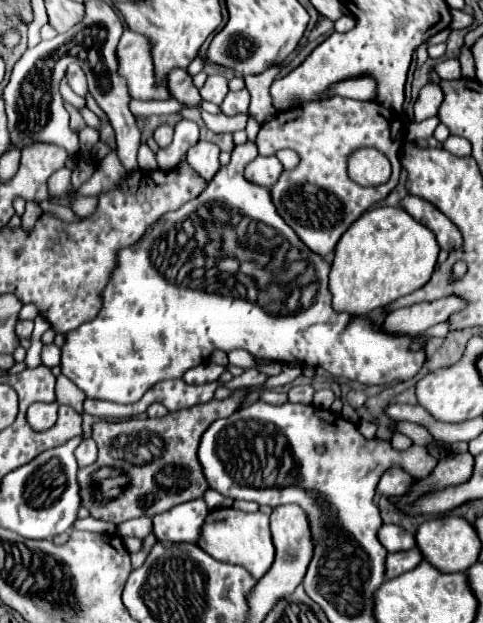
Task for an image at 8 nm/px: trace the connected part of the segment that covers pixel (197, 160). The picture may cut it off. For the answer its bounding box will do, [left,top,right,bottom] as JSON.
[187,141,219,181]

